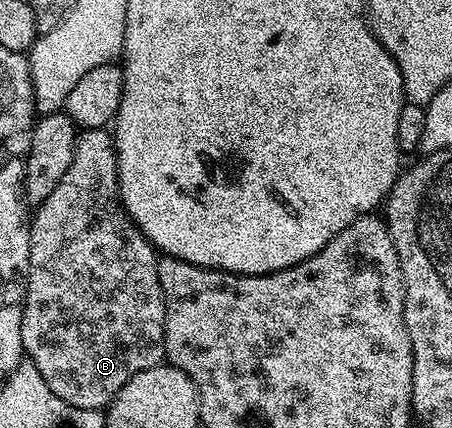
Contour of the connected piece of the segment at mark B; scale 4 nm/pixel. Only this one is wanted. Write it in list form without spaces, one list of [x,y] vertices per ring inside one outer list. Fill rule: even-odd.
[[[89,127],[81,130],[76,137],[76,148],[74,149],[74,159],[70,161],[70,169],[66,169],[62,181],[58,181],[58,185],[54,185],[54,193],[50,193],[50,197],[46,197],[46,201],[39,204],[35,208],[36,216],[31,216],[28,236],[30,237],[30,273],[28,274],[28,288],[24,294],[24,312],[22,313],[22,345],[24,346],[24,354],[36,366],[38,373],[42,373],[42,381],[46,381],[46,385],[50,385],[50,393],[54,393],[54,397],[62,397],[62,401],[66,401],[66,405],[74,405],[78,409],[86,409],[87,411],[100,411],[107,408],[112,398],[116,396],[122,389],[122,385],[126,385],[126,381],[130,381],[130,377],[134,377],[134,373],[142,373],[142,369],[150,369],[151,367],[159,367],[165,362],[164,358],[164,326],[166,325],[166,305],[162,297],[162,281],[158,277],[158,252],[152,243],[142,232],[140,232],[135,223],[132,222],[128,212],[124,210],[120,202],[120,182],[118,181],[118,161],[116,160],[116,140],[111,130],[103,127]]]

